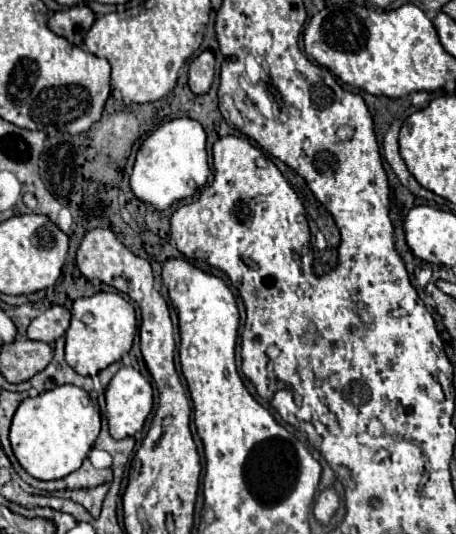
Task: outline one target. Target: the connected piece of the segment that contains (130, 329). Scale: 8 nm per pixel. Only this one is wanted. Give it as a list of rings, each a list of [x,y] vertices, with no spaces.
[[[96,293],[74,301],[72,323],[65,334],[65,361],[82,377],[96,377],[102,369],[120,361],[136,335],[136,311],[118,293]]]

